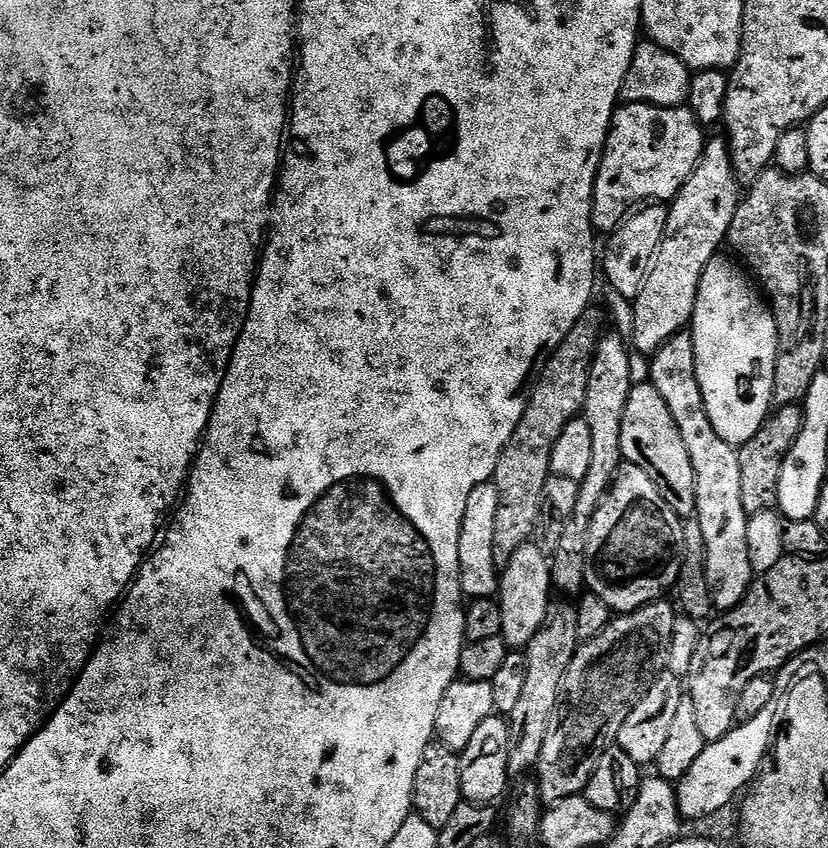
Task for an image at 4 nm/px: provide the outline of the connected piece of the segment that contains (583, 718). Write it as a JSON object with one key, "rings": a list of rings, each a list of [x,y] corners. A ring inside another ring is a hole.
{"rings":[[[661,598],[633,612],[617,615],[608,623],[606,630],[602,630],[602,634],[583,641],[577,647],[560,687],[558,702],[550,718],[550,730],[546,730],[546,742],[542,745],[540,761],[534,769],[535,775],[540,775],[538,787],[540,799],[545,805],[558,804],[566,798],[583,793],[594,770],[598,770],[602,754],[606,754],[606,750],[616,744],[616,736],[622,730],[626,718],[630,718],[634,706],[638,706],[638,702],[642,702],[647,694],[649,683],[667,669],[668,651],[678,612],[666,601],[667,599]]]}

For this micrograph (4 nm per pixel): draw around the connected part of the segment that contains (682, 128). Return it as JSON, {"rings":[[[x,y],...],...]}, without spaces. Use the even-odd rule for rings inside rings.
{"rings":[[[621,103],[612,115],[596,175],[592,195],[593,229],[600,234],[615,233],[630,210],[637,207],[636,200],[668,202],[678,195],[704,153],[704,132],[698,118],[687,106],[660,108],[656,104]]]}

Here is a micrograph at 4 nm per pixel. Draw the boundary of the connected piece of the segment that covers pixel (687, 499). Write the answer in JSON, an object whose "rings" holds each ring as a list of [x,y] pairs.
{"rings":[[[650,382],[633,383],[626,414],[622,414],[622,457],[629,464],[637,464],[646,470],[650,482],[658,486],[662,498],[681,518],[692,518],[696,514],[696,479],[694,478],[694,462],[690,462],[690,454],[686,450],[686,442],[682,442],[682,433],[678,431],[678,422],[674,422],[674,414],[670,414],[670,406],[666,406],[662,394]]]}

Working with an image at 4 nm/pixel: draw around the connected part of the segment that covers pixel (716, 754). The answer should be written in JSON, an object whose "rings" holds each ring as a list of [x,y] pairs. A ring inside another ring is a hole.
{"rings":[[[733,730],[720,740],[705,743],[698,762],[675,785],[680,815],[685,821],[700,820],[714,814],[714,810],[722,810],[722,806],[733,803],[735,796],[739,797],[756,779],[766,752],[760,749],[759,734],[748,731],[752,730]]]}

